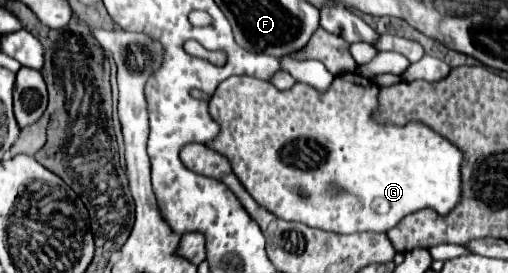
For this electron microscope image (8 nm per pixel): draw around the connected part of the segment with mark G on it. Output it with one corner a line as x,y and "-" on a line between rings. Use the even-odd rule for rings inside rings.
340,74
336,76
336,80
332,82
332,86
328,88
328,92
320,94
316,92
312,86
296,82
290,90
276,90
270,82
266,80
258,80
258,78
250,78
250,76
232,76
228,80
224,80
210,104
208,110
212,112
212,118
216,120
216,124
220,124
220,136
216,136
216,140
208,142
208,148
212,148
214,152
220,152
222,156
228,158
236,178
240,180
240,184
248,190
248,194
268,212
276,214
282,220
292,220
292,222
302,222
310,228
320,228
320,230
328,230
328,232
336,232
336,234
354,234
354,232
388,232
390,228
394,228
404,216
424,210
424,208
432,208
438,214
448,214
458,202
460,202
460,166
462,166
462,152
454,146
448,144
446,138
442,138
440,134
436,134
434,130
430,130
424,124
406,124
406,126
392,126
392,124
378,124
370,118
370,114
376,110
378,106
378,86
358,74

